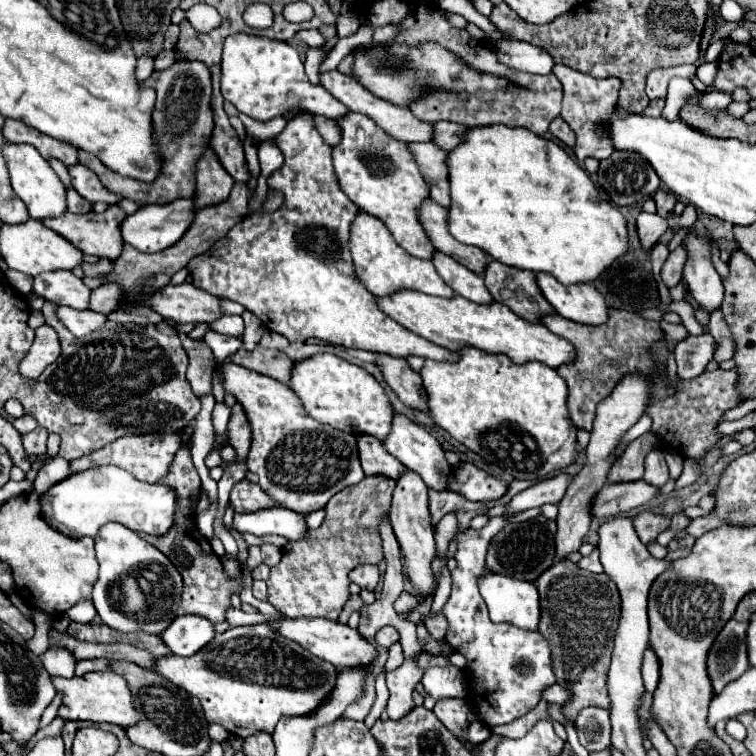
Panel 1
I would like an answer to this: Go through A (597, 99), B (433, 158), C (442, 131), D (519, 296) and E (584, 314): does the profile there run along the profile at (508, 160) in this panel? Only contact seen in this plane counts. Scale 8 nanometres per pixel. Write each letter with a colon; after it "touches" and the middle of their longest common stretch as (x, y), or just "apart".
A: touches (576, 159)
B: touches (448, 180)
C: touches (459, 140)
D: touches (512, 265)
E: touches (559, 280)

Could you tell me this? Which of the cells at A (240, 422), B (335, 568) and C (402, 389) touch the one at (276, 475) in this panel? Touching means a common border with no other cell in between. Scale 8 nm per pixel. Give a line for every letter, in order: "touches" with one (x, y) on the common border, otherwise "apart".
A: touches (249, 427)
B: touches (341, 490)
C: apart

